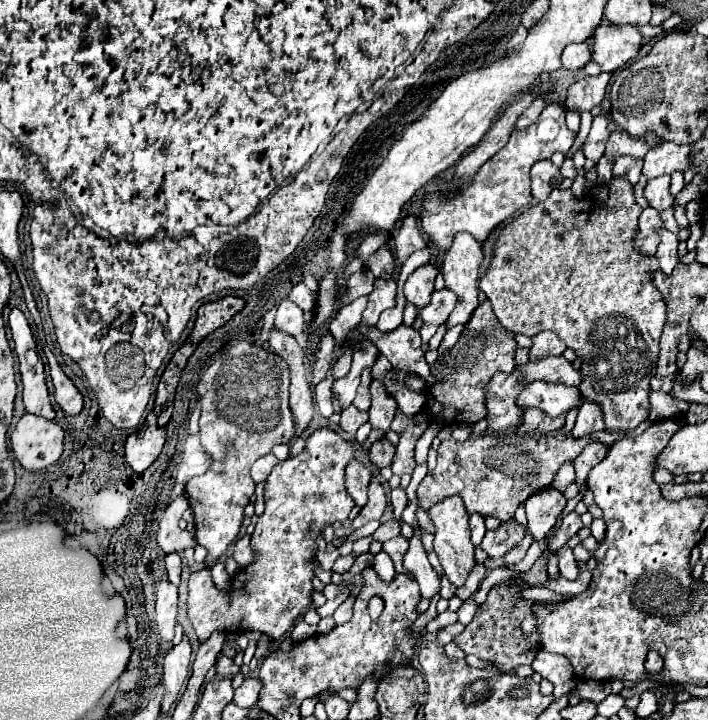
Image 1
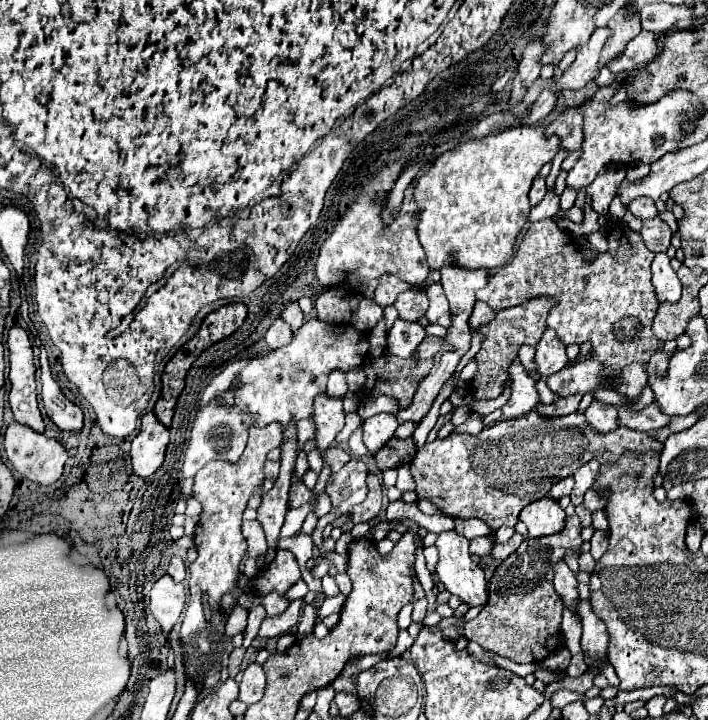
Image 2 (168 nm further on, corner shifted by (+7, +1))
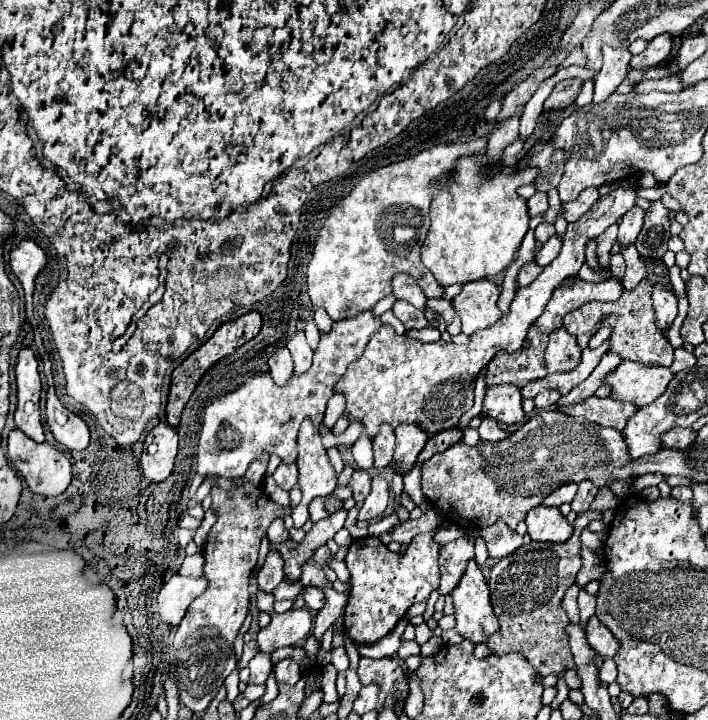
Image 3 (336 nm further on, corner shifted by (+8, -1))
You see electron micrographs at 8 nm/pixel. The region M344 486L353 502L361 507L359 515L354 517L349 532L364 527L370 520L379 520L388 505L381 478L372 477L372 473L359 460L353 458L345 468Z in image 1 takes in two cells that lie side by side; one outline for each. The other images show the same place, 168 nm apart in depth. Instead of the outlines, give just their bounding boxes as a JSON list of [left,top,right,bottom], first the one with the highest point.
[[344,458,372,506],[348,477,388,532]]

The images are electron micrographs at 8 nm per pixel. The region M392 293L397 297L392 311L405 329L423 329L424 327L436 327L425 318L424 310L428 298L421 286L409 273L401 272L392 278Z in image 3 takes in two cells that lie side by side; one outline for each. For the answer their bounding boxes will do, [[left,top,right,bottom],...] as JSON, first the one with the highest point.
[[392,272,428,311],[392,300,436,329]]

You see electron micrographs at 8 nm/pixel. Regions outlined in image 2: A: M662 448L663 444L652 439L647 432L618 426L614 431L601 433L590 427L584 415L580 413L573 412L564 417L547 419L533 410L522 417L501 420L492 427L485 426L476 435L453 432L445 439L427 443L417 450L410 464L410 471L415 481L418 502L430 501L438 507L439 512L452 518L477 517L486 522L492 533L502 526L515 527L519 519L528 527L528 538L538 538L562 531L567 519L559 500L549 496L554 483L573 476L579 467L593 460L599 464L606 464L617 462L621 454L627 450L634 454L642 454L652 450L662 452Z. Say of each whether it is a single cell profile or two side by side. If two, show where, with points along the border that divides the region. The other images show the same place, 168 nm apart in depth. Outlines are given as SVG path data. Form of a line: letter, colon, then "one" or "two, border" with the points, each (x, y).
A: two, border (548, 496), (542, 496), (530, 502), (518, 514), (519, 518)

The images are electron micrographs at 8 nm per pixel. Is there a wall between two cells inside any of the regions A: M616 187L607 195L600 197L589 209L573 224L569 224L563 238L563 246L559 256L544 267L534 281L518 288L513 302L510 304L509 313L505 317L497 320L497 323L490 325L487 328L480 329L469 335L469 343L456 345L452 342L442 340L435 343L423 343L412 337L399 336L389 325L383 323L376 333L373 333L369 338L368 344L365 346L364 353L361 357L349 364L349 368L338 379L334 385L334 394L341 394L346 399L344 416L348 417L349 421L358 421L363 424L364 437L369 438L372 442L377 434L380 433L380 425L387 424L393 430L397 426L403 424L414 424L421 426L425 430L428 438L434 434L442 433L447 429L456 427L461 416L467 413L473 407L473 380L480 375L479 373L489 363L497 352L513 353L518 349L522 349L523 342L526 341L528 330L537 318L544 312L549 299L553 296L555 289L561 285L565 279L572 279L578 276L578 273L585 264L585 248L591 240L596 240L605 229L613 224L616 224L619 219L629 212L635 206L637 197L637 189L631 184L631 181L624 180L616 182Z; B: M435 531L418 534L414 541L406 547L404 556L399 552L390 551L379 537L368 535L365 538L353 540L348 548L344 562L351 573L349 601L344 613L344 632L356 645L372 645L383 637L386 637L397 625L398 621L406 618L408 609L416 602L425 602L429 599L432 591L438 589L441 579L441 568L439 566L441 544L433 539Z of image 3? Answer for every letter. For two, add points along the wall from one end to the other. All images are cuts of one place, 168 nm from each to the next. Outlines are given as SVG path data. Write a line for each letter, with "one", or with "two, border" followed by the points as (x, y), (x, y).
A: one
B: one

